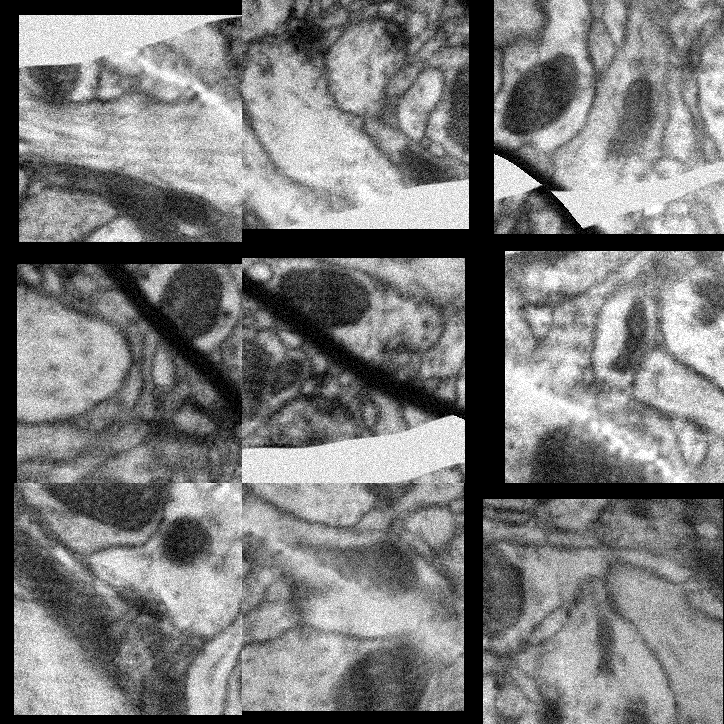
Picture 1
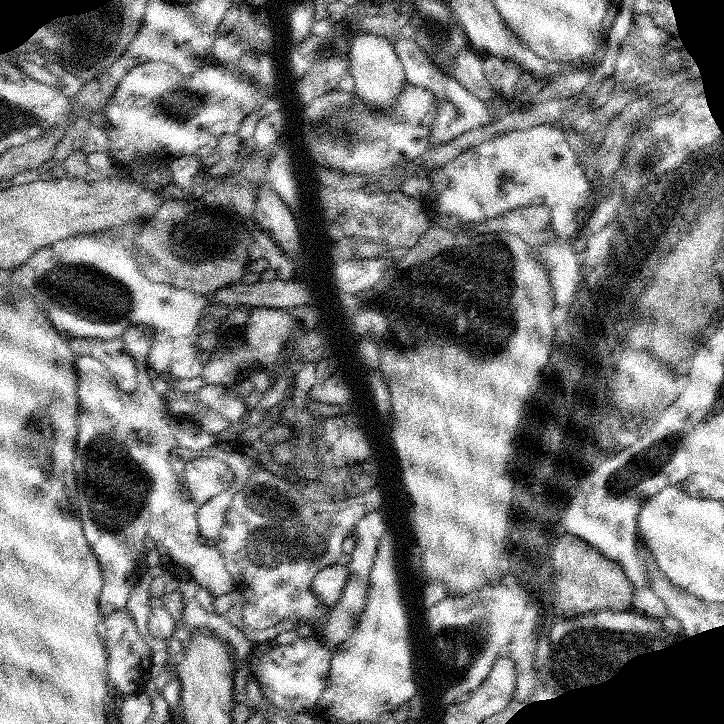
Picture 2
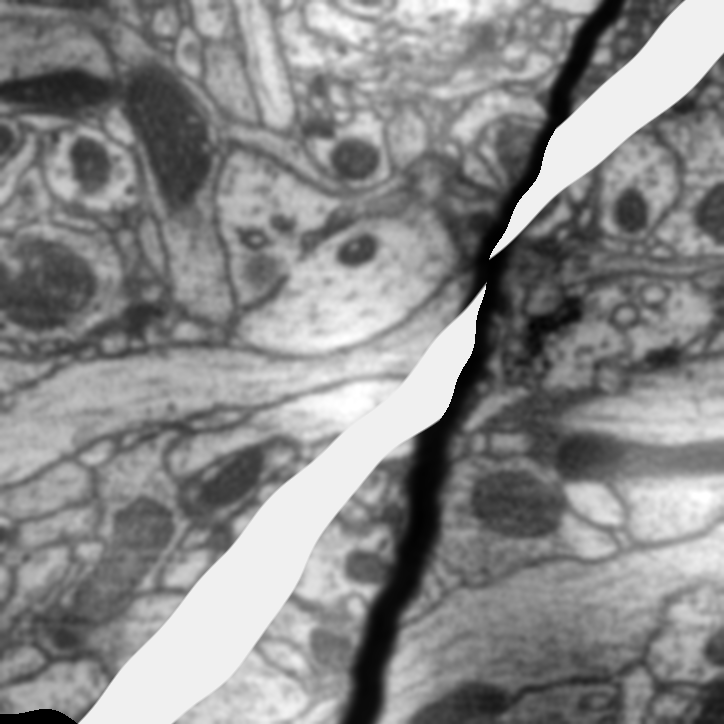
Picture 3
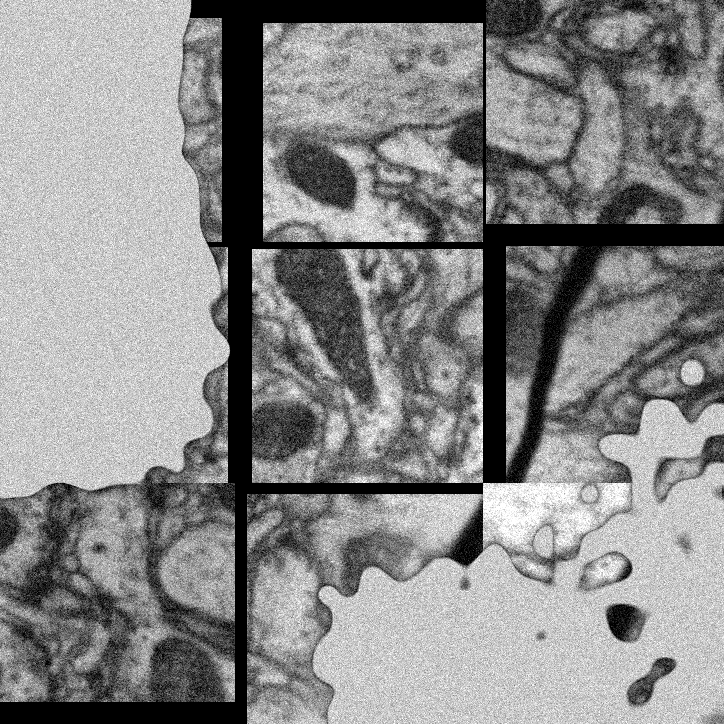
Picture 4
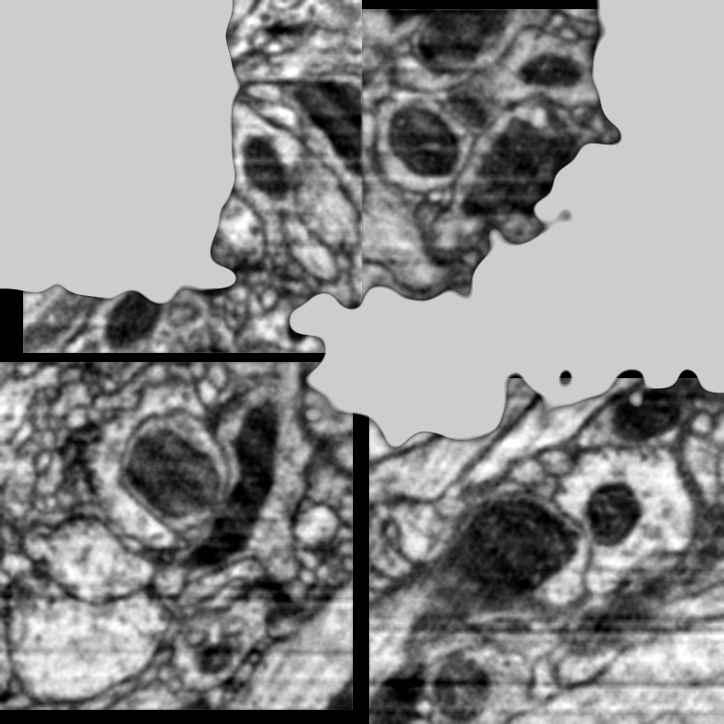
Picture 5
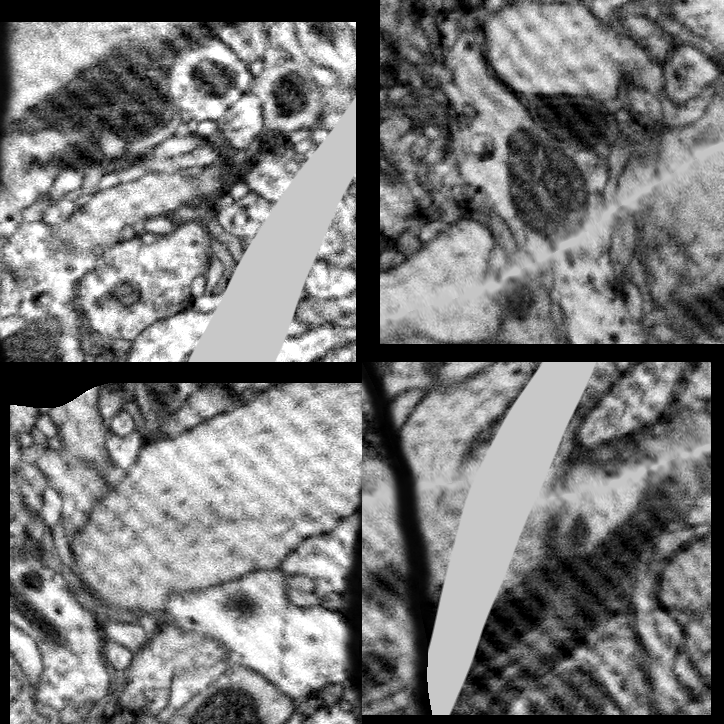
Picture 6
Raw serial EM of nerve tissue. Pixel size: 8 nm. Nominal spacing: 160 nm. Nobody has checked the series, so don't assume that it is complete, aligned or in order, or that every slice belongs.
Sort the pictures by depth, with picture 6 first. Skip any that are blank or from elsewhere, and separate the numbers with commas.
6, 4, 2, 1, 5, 3

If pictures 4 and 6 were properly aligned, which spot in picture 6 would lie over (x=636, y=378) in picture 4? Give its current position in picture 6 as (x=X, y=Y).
(x=590, y=422)

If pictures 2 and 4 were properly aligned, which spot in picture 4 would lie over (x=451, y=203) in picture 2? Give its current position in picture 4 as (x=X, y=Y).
(x=298, y=555)

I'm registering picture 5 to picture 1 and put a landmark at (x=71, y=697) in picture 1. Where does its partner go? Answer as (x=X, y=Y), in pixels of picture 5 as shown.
(x=706, y=670)

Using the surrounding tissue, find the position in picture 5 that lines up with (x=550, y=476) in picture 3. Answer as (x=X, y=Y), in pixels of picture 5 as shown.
(x=417, y=692)

